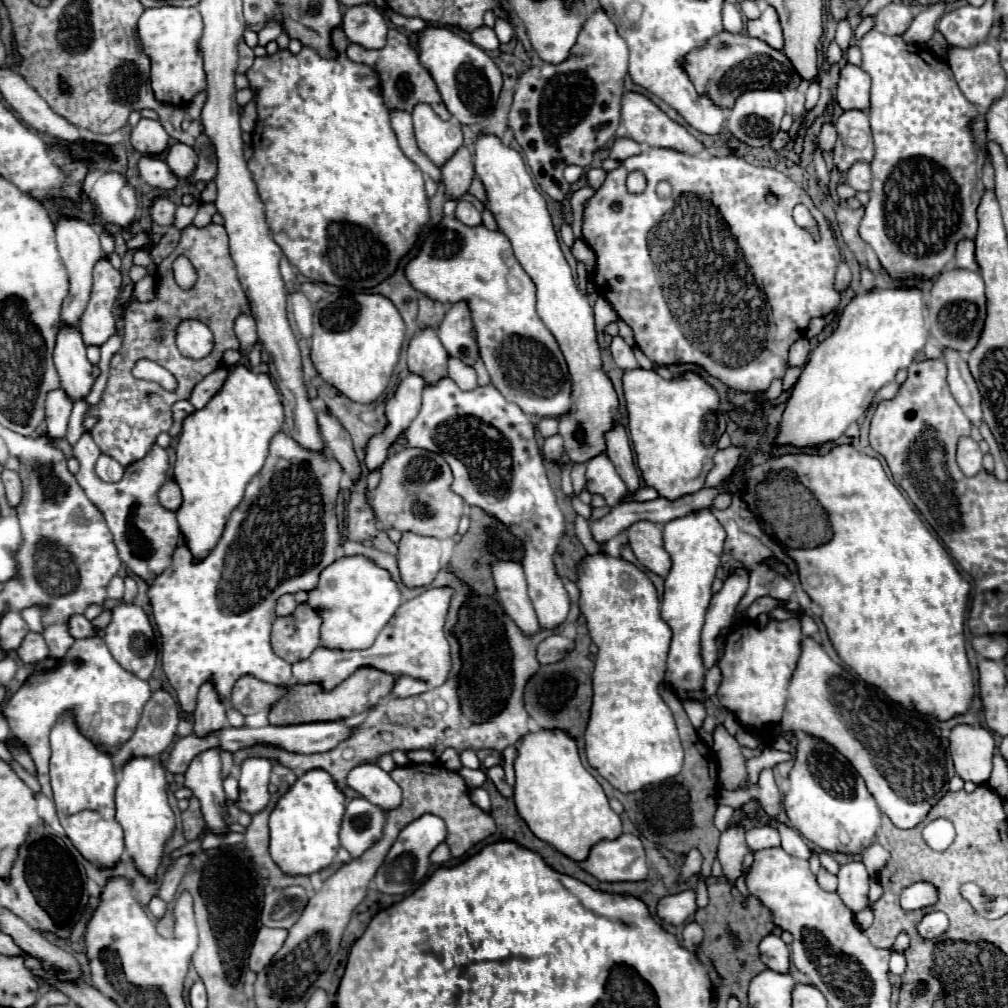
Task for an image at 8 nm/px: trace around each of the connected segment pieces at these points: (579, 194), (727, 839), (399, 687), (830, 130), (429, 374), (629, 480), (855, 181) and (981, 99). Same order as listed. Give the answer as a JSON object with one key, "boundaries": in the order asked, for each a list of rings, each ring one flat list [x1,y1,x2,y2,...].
{"boundaries":[[[586,186,586,188,580,188,576,190,572,196,570,196,570,204,572,204,572,216,574,216,574,222,572,222,572,230,574,230,574,236,582,240,582,214,584,214,584,206,586,206,586,200,590,200,590,196,594,196,594,188]],[[734,826,734,828,728,828,726,832,722,832,720,846,718,846,718,860,722,864,724,876,728,878,728,882,732,886,744,874,742,860,744,860,746,852,748,852,748,846,746,846,746,838,744,838,744,830,740,826]],[[400,676,394,684,394,696,396,698,406,698,406,696,416,696,416,694,422,694,428,690,428,684,426,682,418,682,418,680,412,680,408,676]],[[826,122,826,124,822,124,822,130,820,130,820,148,822,150,832,150,834,148,834,142,836,142,836,128,834,128,834,124,830,124,830,122]],[[432,328,420,330,408,346,410,372,422,376,424,382,430,386,446,378,446,372,448,372,446,364,448,364,448,354,442,348,442,342,438,340,436,330]],[[614,422,614,428,606,432,606,454,616,466,616,472,626,482,628,490,634,492,638,488,640,474,634,466,633,450,627,435,627,429,620,422]],[[856,162,856,164,846,172,846,182,848,182,856,192,868,192,868,190,870,190,870,182,872,182,870,164,866,164,866,162]],[[982,42,982,44,974,44,974,48,954,48,954,46,946,46,946,60,954,72,954,78,962,90,962,94,976,104,978,112,984,114,988,110,988,106,1000,98,1002,94,1006,94,1006,74,1004,68,1000,64,998,52,990,42]]]}

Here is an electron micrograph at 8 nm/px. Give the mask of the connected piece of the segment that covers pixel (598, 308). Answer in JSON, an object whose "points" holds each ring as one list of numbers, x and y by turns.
{"points":[[598,296,596,298,596,304,594,304,594,318,596,318,596,330,598,330,598,340,602,340,602,334,604,334,604,328,610,324,610,322,618,322,618,314,614,312,612,304]]}

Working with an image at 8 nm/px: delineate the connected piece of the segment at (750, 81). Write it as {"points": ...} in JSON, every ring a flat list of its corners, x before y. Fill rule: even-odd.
{"points":[[722,30,718,36,712,36,702,48,694,48,694,52,690,52,690,56,686,56,686,60,682,60,682,66,686,68,686,74,690,76,690,82,694,84,694,88,698,88,698,92,702,92,702,96,710,96,710,100,714,100,714,104,718,104,720,108,732,108,734,100,742,92,748,92,748,90,768,90,768,88,770,90,790,90,790,86,800,84,800,76,790,66,790,60,786,58,786,54,770,48,766,42,762,42,758,38,730,34,726,30]]}

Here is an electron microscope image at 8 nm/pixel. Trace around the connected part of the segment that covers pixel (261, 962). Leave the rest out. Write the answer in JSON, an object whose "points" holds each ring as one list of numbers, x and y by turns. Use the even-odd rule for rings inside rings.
{"points":[[260,928,258,936,254,938,248,966,252,972,260,972,272,960,272,956,282,948,288,932,278,928]]}

